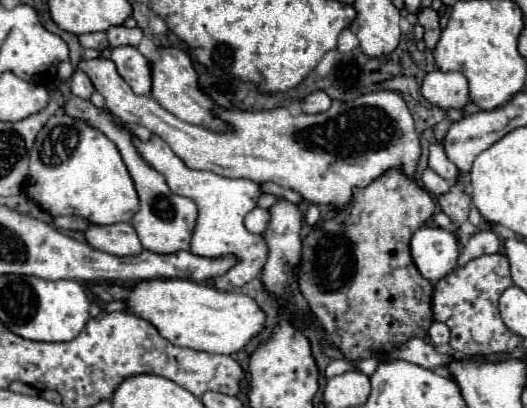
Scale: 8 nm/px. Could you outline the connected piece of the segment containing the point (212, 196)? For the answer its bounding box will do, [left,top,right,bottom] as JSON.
[131,135,267,291]

